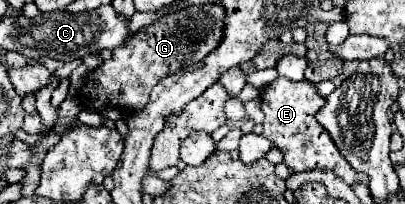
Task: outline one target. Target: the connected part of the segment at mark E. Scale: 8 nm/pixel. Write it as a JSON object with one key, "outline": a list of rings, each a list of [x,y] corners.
{"outline":[[[278,77],[274,83],[270,83],[262,93],[262,111],[266,115],[262,127],[262,135],[270,139],[284,155],[284,165],[292,171],[332,171],[338,175],[344,183],[368,183],[368,177],[364,173],[358,173],[350,167],[350,163],[342,157],[330,135],[320,127],[320,123],[314,119],[318,107],[324,105],[324,99],[316,93],[314,85],[310,81],[290,81],[284,77]]]}

